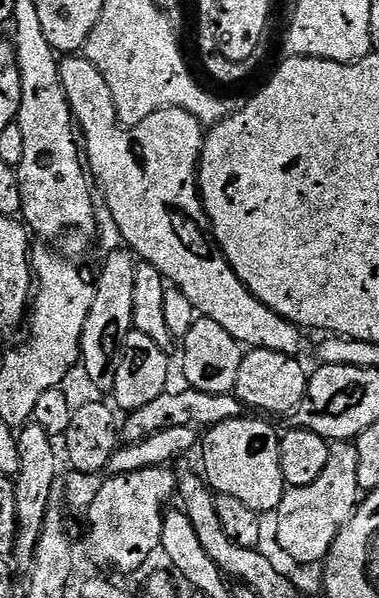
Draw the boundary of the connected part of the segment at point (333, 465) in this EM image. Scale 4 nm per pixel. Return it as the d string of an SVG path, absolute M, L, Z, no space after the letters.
M334 442L330 445L328 466L324 474L303 488L287 487L284 498L276 510L278 540L294 560L302 564L321 565L330 548L341 534L342 527L358 510L362 487L358 481L358 446L354 442Z

